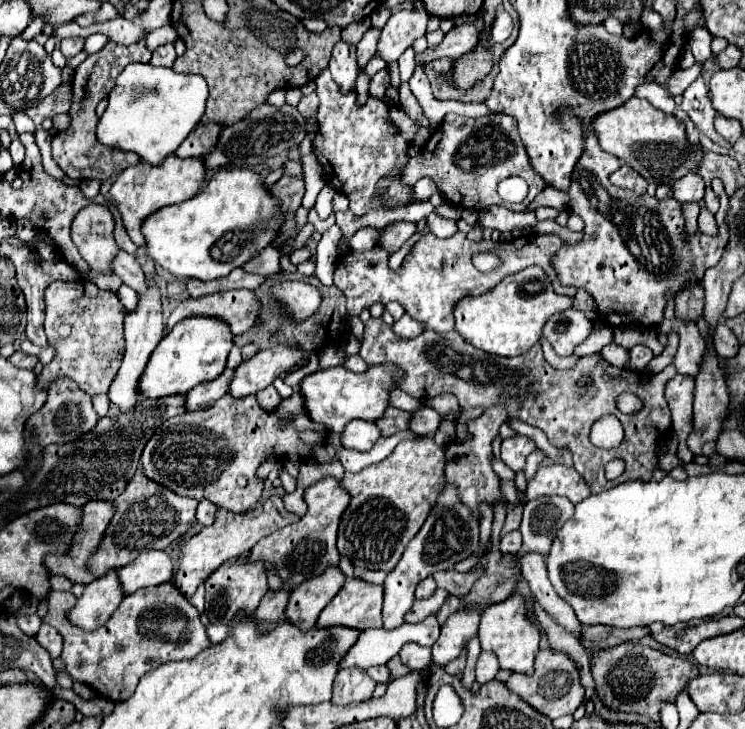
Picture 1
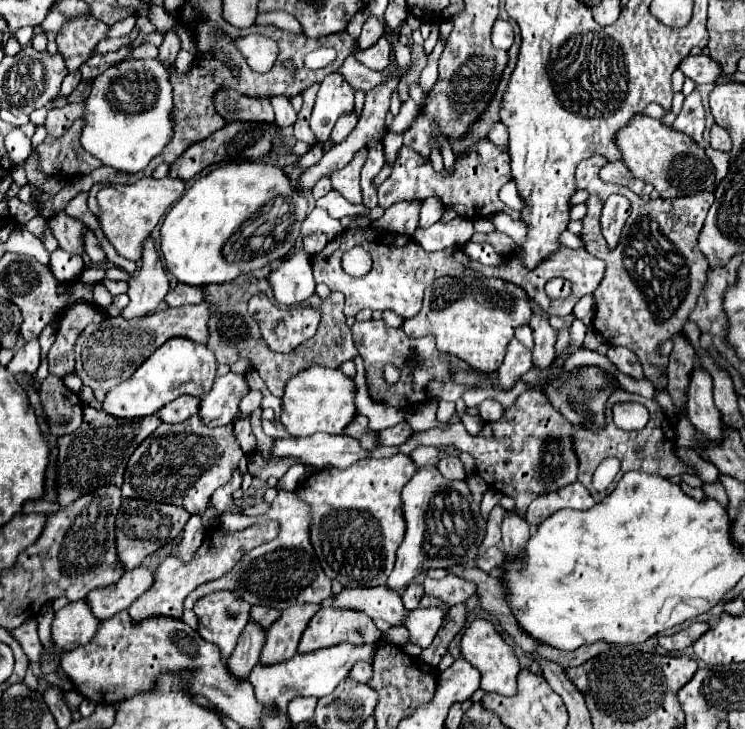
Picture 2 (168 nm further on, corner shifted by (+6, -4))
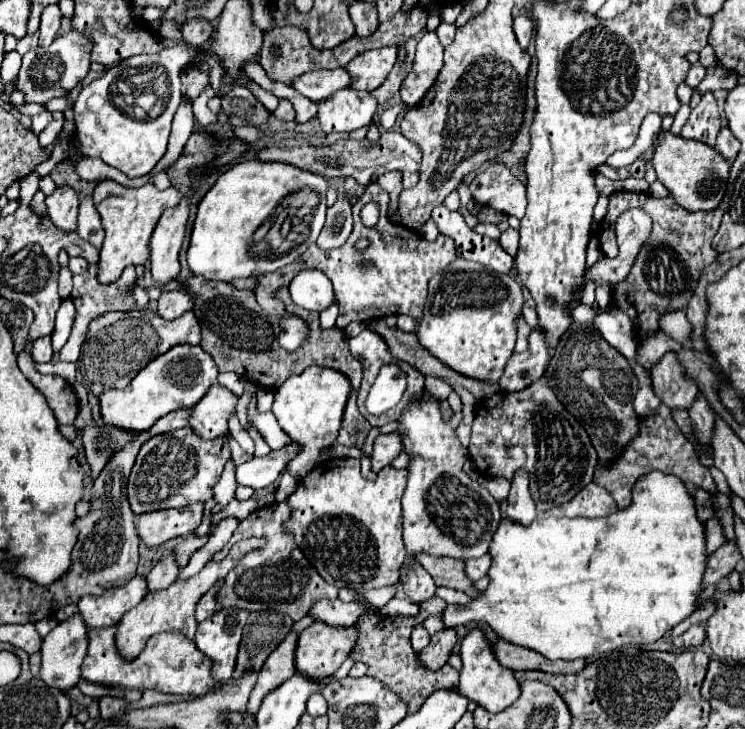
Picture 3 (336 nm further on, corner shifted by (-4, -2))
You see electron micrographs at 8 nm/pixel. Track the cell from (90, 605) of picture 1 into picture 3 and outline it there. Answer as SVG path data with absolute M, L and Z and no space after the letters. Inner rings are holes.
M79 613L71 615L69 619L61 621L45 639L41 645L41 679L55 689L71 689L77 685L77 681L81 679L81 663L85 659L87 653L87 625L83 623L83 617Z

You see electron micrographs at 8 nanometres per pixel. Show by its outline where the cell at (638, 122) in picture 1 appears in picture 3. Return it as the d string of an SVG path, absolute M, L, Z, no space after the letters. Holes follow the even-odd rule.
M659 131L655 135L655 151L651 163L657 179L667 187L671 197L689 211L713 209L723 199L725 181L729 179L729 163L713 147L707 147L695 139L683 139L671 131Z

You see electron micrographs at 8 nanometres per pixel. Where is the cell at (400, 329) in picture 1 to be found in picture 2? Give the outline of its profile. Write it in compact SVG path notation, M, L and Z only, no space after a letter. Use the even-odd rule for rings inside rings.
M439 277L425 289L423 309L417 317L403 323L403 331L417 339L425 335L435 337L437 351L453 355L473 369L493 373L505 359L505 345L513 339L515 329L529 323L531 307L525 291L503 279L487 277Z

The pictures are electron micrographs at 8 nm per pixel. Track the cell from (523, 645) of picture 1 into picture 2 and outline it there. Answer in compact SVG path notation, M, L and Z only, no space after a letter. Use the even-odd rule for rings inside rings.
M475 619L473 623L467 625L463 637L461 637L461 657L465 657L479 673L481 673L481 683L479 687L485 693L499 693L499 695L513 695L517 689L517 675L519 675L519 659L513 653L513 649L501 639L501 635L495 631L495 627L485 621L485 619Z

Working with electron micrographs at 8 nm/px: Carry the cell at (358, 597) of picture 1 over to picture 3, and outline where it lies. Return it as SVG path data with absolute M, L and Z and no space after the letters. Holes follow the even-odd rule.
M315 621L299 635L295 651L297 671L315 679L331 677L355 649L357 637L355 625L327 627L327 623Z

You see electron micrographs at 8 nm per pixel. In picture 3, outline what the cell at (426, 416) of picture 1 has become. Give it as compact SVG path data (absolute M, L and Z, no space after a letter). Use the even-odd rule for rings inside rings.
M397 431L385 433L385 435L377 435L375 443L373 443L373 473L381 471L383 467L391 465L391 461L403 451L403 441L399 439Z

